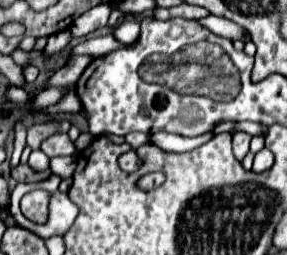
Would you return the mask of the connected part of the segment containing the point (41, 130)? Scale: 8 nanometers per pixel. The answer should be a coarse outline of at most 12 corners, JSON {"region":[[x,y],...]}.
{"region":[[48,122],[28,130],[26,144],[40,150],[40,144],[68,132],[70,122]]}

